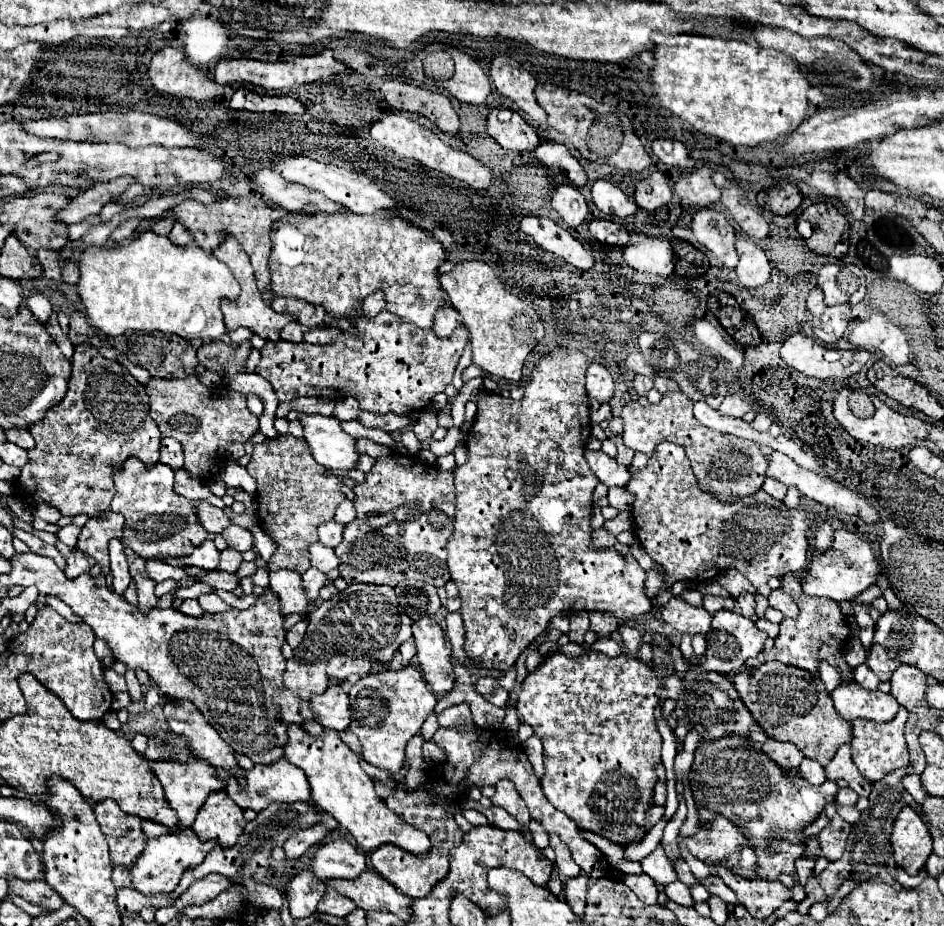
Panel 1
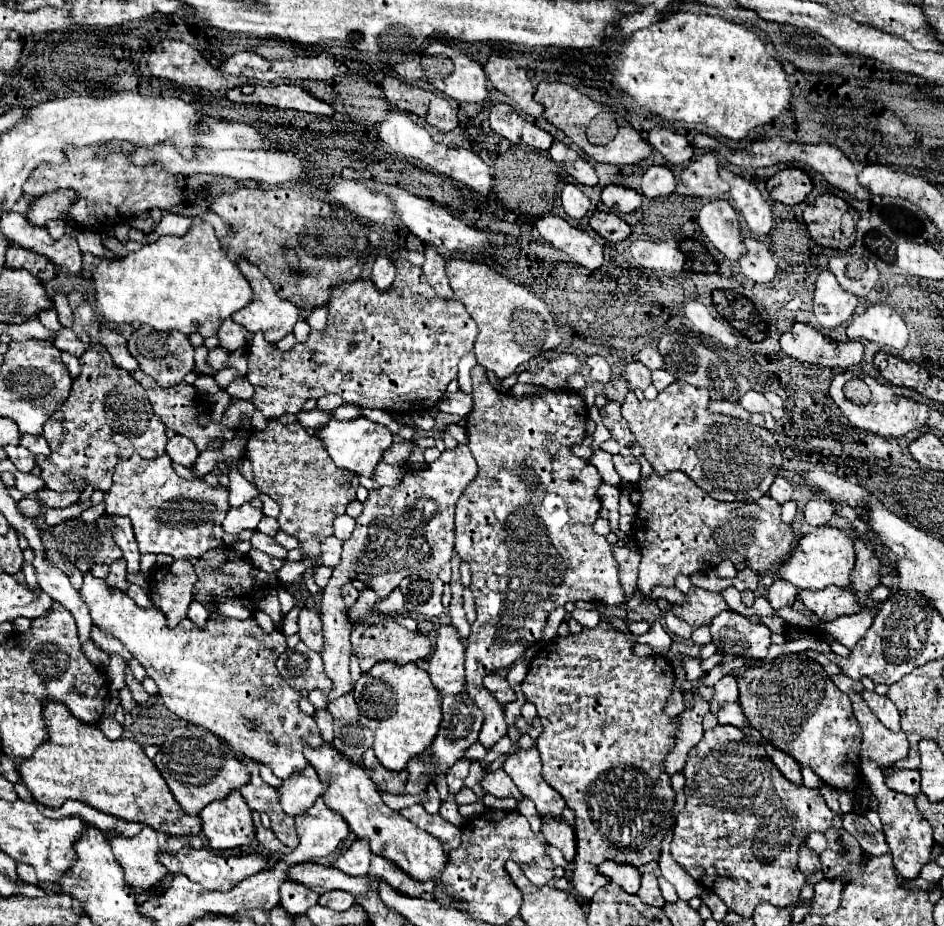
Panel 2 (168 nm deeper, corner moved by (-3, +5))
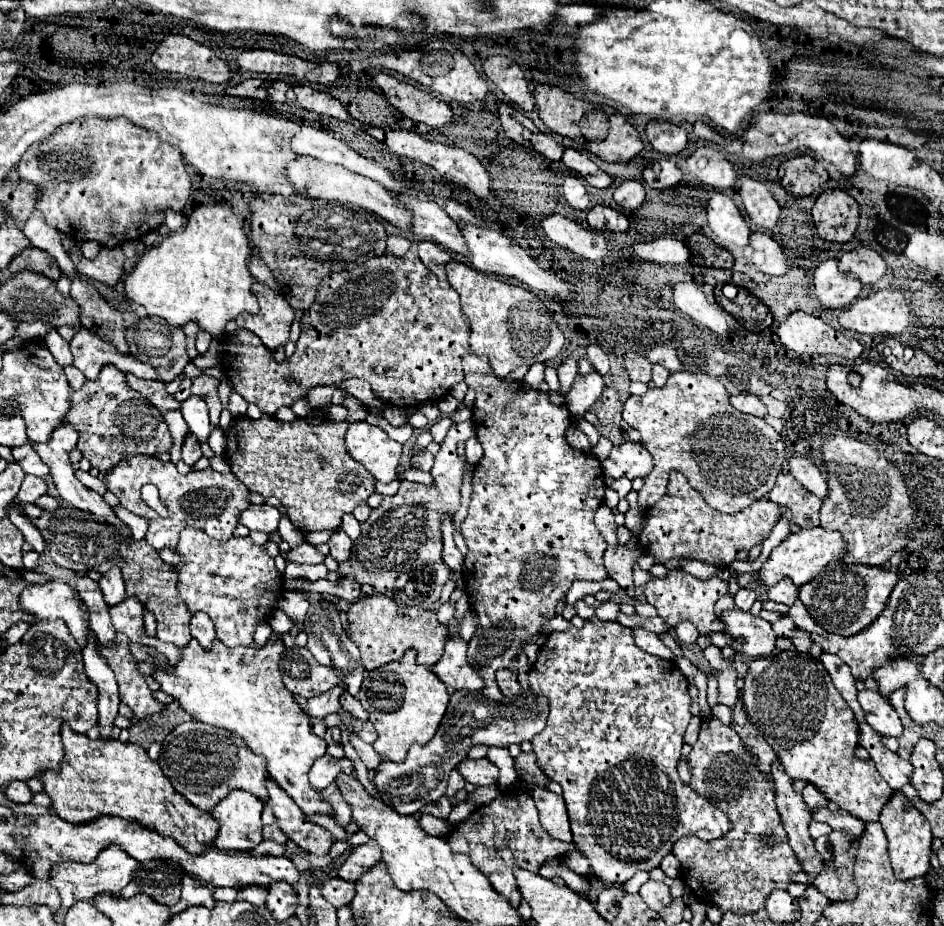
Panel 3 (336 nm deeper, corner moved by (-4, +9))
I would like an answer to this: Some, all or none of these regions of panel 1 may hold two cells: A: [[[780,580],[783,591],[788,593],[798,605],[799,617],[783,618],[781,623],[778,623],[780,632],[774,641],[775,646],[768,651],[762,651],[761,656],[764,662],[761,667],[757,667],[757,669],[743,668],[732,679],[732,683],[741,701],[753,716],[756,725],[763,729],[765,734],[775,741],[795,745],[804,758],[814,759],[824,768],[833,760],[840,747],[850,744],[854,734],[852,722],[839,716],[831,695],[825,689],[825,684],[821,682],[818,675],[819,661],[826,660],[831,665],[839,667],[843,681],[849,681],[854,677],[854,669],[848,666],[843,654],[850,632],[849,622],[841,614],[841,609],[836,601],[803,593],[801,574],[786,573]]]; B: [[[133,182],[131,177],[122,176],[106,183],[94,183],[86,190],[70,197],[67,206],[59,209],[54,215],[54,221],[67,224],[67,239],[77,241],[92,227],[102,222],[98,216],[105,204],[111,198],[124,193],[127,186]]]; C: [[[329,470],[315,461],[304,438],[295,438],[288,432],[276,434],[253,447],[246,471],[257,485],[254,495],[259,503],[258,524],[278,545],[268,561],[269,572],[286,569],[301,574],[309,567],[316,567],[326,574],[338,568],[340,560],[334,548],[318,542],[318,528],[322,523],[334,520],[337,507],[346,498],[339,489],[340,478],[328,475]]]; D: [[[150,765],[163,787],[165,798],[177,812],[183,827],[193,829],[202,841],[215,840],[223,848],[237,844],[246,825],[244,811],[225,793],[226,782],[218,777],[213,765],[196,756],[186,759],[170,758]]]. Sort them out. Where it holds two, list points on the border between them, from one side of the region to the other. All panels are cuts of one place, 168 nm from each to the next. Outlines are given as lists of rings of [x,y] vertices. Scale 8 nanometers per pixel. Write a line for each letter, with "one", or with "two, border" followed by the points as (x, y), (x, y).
A: two, border (764, 662), (778, 660), (784, 664), (805, 668), (809, 672), (817, 674)
B: two, border (97, 216), (92, 215), (87, 219), (68, 225)
C: two, border (317, 542), (314, 542), (308, 548), (309, 561), (312, 566)
D: two, border (223, 790), (213, 791), (204, 800), (196, 812), (194, 821), (190, 825), (191, 827)

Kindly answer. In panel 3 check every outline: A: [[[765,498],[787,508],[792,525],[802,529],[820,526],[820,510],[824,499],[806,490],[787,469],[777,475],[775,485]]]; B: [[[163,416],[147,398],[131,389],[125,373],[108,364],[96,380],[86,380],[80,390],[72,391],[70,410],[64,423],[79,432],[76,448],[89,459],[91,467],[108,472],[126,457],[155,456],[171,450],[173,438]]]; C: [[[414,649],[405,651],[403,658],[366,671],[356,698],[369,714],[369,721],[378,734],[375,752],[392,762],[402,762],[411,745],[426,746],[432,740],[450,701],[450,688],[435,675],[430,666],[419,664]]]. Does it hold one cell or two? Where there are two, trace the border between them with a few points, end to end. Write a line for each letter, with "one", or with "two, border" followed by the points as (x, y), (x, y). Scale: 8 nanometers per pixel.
A: one
B: one
C: one

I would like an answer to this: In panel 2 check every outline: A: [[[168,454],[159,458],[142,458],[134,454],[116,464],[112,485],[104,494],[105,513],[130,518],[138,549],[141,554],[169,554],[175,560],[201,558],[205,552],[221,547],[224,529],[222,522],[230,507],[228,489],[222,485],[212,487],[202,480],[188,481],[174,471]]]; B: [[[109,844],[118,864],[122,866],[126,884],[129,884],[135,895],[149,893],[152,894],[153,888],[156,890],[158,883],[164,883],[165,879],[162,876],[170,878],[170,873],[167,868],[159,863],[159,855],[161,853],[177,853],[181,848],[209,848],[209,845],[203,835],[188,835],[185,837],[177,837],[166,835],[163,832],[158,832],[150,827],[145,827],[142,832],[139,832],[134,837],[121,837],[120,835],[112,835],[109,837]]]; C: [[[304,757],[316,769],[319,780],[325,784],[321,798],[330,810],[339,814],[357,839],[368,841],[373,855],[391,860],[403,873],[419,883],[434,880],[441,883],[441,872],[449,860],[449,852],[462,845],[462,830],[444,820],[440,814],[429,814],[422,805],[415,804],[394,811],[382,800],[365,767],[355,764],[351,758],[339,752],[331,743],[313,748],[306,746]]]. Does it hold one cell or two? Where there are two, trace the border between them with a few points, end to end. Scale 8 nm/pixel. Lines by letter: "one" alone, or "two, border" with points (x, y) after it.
A: one
B: one
C: two, border (399, 811), (403, 817), (406, 817), (434, 837), (447, 854)

